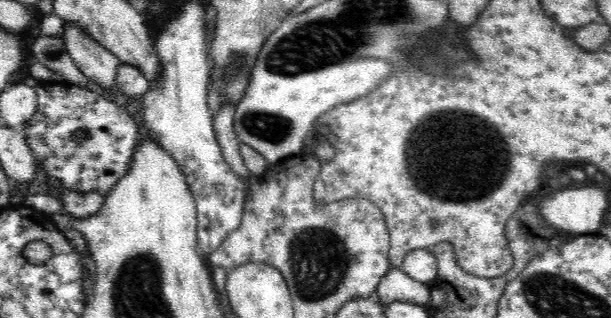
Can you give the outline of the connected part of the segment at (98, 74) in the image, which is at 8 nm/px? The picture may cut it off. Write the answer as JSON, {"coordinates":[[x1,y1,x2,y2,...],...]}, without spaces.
{"coordinates":[[72,22,64,23,61,37,70,57,88,80,112,93,119,93,115,75,120,61,114,53]]}

